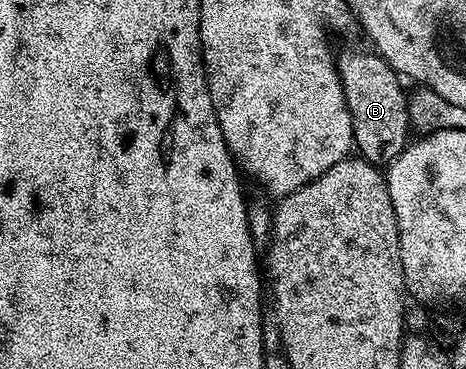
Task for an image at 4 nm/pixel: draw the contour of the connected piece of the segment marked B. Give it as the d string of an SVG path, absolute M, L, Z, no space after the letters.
M348 48L336 58L338 77L345 94L352 128L355 149L369 164L388 166L400 153L404 152L409 141L408 130L412 125L408 114L408 94L404 92L398 74L388 66L385 59L367 49Z

